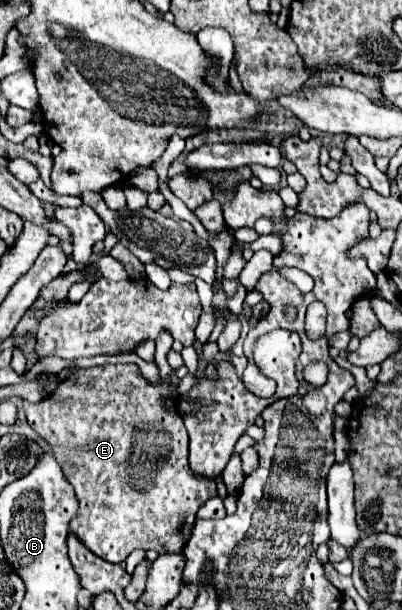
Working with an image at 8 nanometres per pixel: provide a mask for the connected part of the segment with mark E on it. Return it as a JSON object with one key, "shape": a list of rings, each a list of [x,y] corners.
{"shape":[[[160,332],[156,340],[156,366],[160,384],[154,386],[146,380],[138,364],[116,364],[84,368],[70,378],[62,380],[58,390],[46,396],[40,404],[24,402],[28,424],[50,444],[54,458],[64,470],[66,480],[72,484],[78,498],[78,512],[70,520],[70,530],[106,562],[122,564],[134,550],[156,550],[158,554],[178,554],[190,540],[198,508],[216,492],[214,480],[196,476],[188,466],[188,432],[182,418],[166,406],[174,392],[185,394],[196,384],[194,376],[184,376],[178,386],[172,386],[166,354],[172,348],[172,336]]]}

